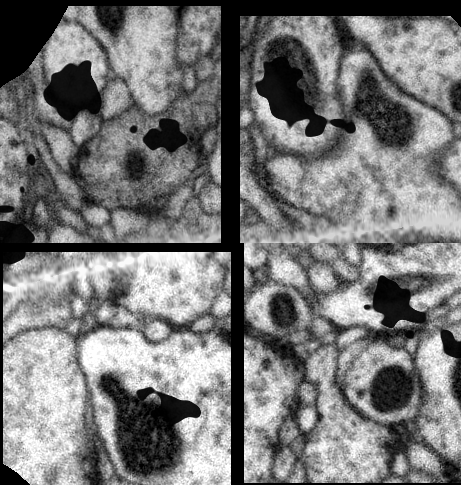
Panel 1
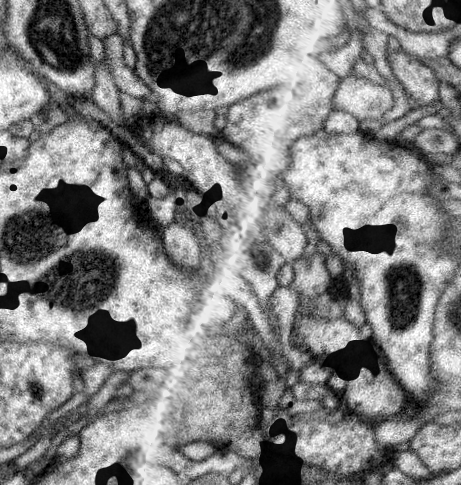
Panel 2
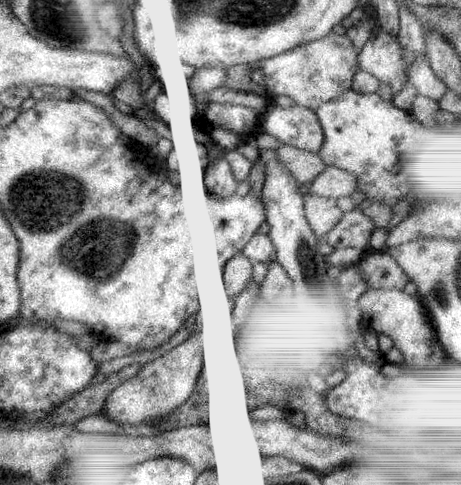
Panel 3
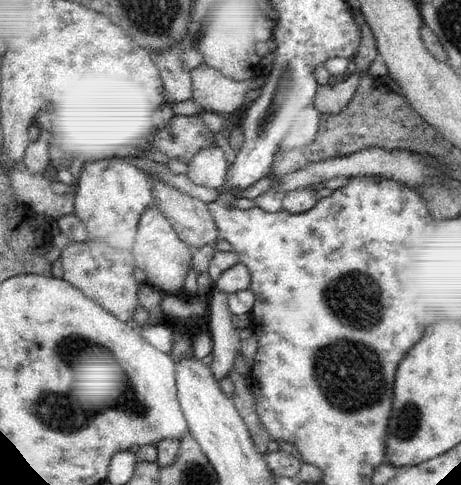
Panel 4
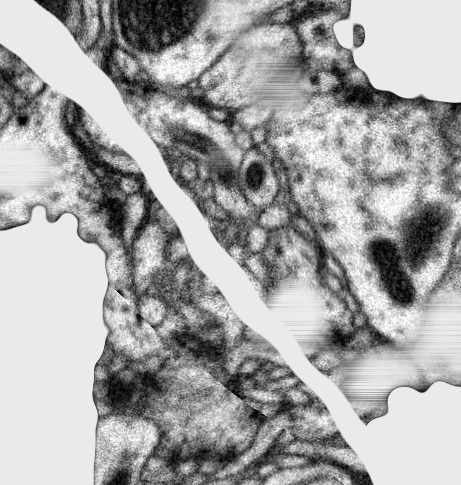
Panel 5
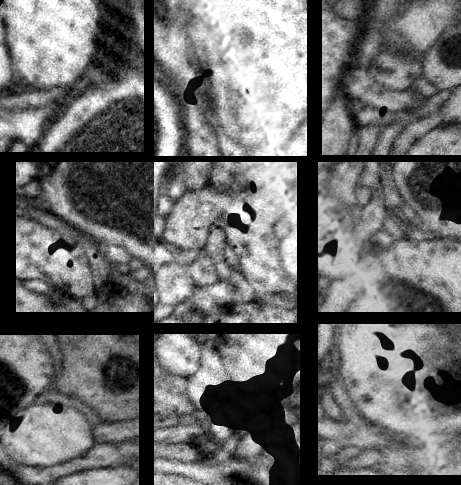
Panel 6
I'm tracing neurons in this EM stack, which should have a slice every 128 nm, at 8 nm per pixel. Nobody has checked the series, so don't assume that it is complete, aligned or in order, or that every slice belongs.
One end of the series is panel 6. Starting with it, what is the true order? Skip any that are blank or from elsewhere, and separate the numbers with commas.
6, 1, 5, 2, 3, 4

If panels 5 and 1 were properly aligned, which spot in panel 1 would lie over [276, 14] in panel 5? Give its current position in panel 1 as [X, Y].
[398, 429]

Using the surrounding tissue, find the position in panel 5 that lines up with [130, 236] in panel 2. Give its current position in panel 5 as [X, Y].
[100, 225]

